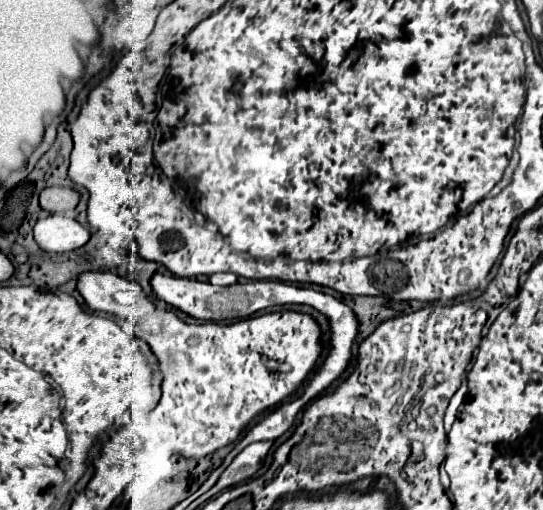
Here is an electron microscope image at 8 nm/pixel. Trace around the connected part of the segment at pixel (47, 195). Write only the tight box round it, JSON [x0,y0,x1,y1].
[40,186,80,212]

